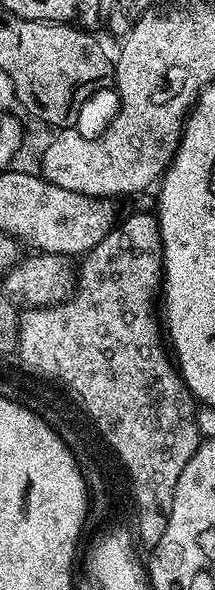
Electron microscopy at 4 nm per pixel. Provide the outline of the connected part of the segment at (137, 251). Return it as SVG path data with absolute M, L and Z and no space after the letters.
M152 213L133 214L126 222L118 221L108 236L80 262L75 274L75 289L64 302L20 311L16 352L25 355L25 361L30 365L48 370L54 383L62 382L61 386L71 393L72 401L83 414L85 409L84 417L93 424L104 445L117 453L118 460L129 473L129 486L133 489L133 506L137 509L136 537L142 547L156 548L171 516L175 484L199 445L194 395L183 385L163 341L158 315L157 318L153 315L153 301L158 301L163 281L161 233L156 217Z

